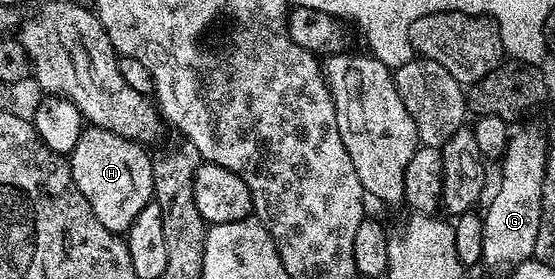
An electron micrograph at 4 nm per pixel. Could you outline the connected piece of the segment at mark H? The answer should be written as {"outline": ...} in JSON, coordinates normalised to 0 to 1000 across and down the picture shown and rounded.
{"outline":[[[155,448],[146,470],[142,502],[135,516],[130,552],[121,577],[128,602],[128,631],[139,663],[139,685],[164,731],[164,760],[204,839],[223,842],[234,803],[258,760],[258,746],[276,710],[276,566],[263,527],[252,509],[240,509],[234,495],[214,487],[193,459]]]}

